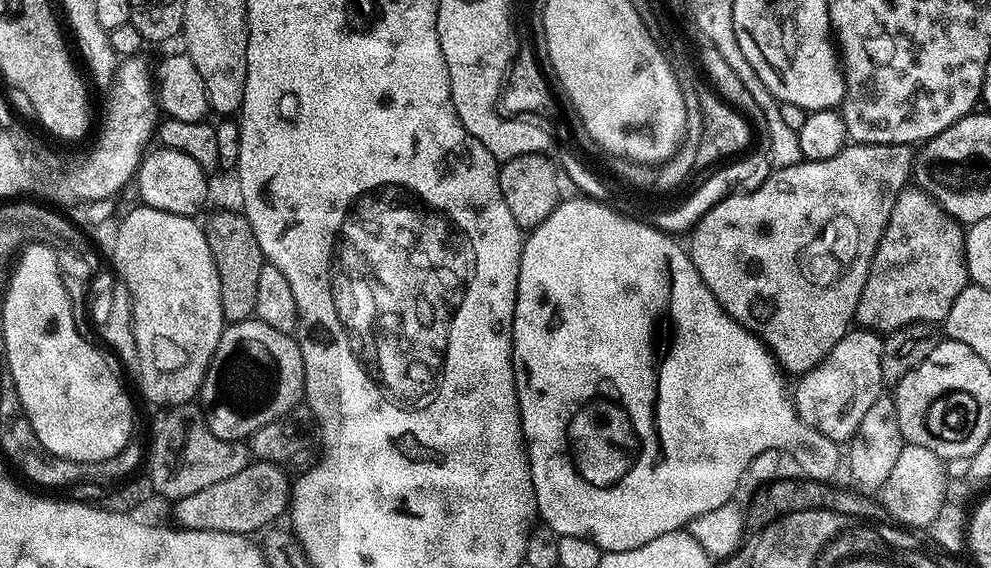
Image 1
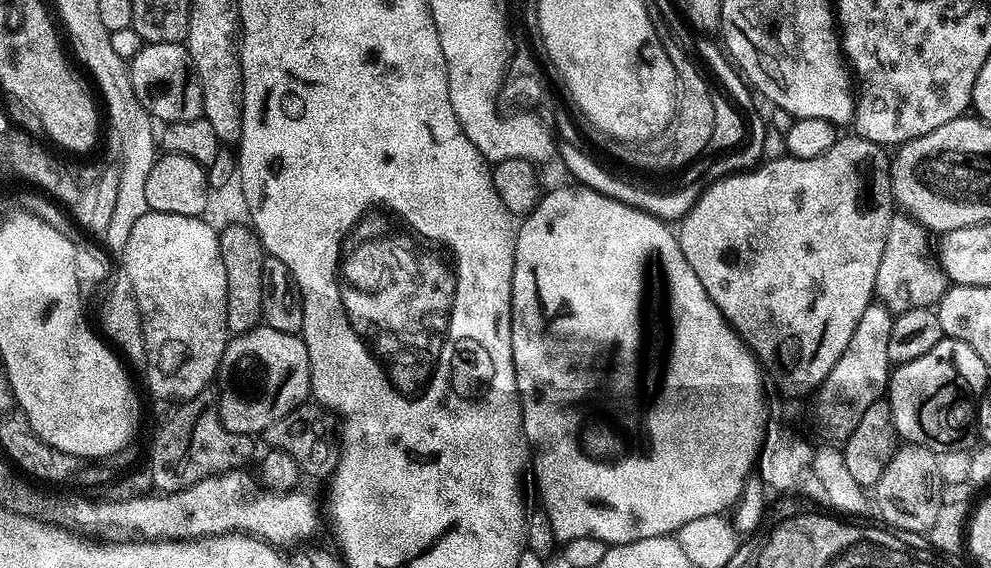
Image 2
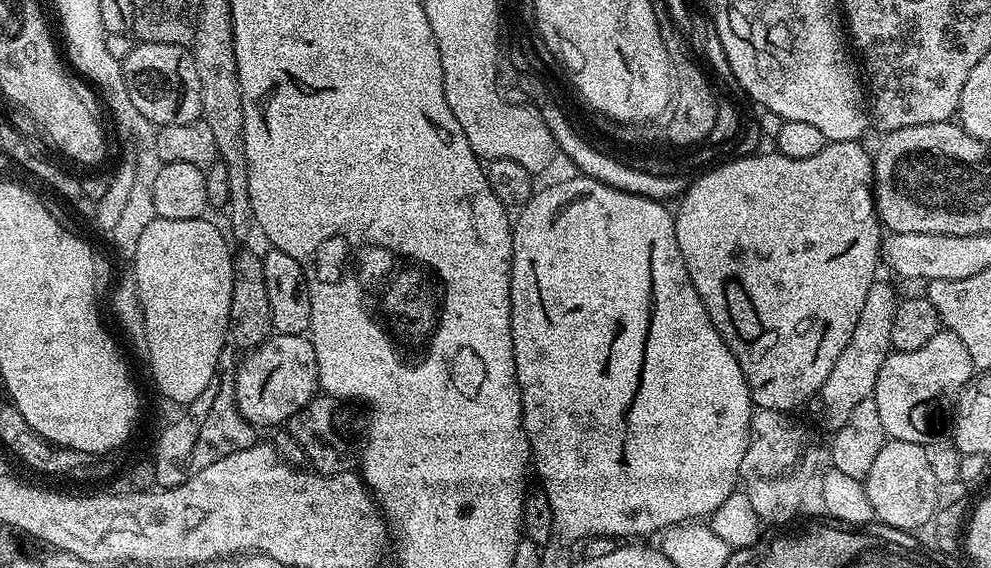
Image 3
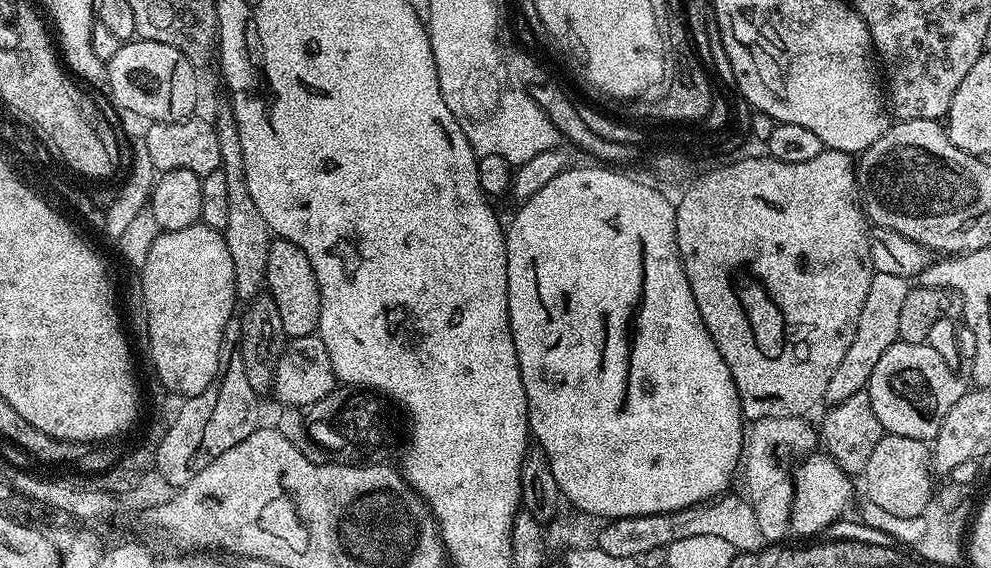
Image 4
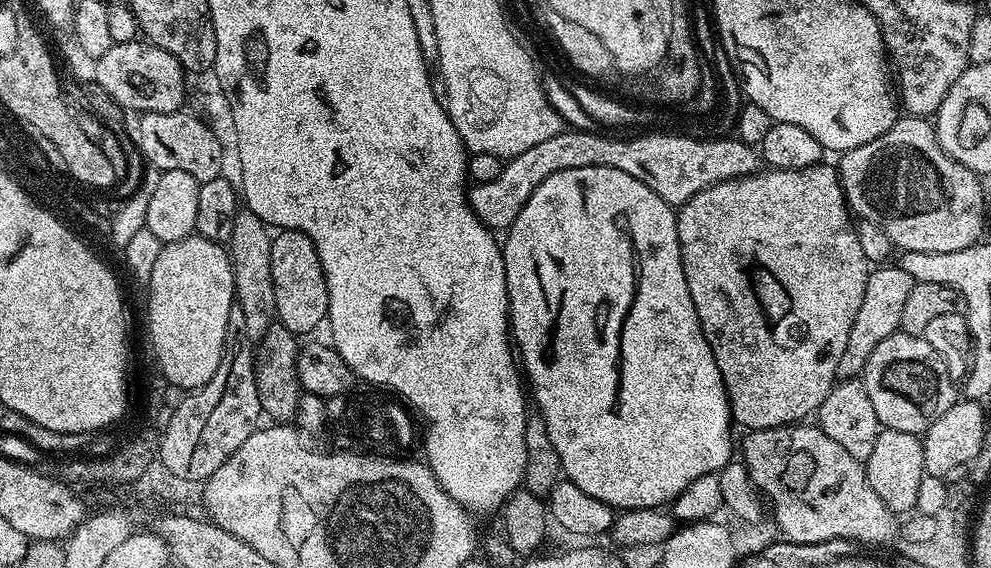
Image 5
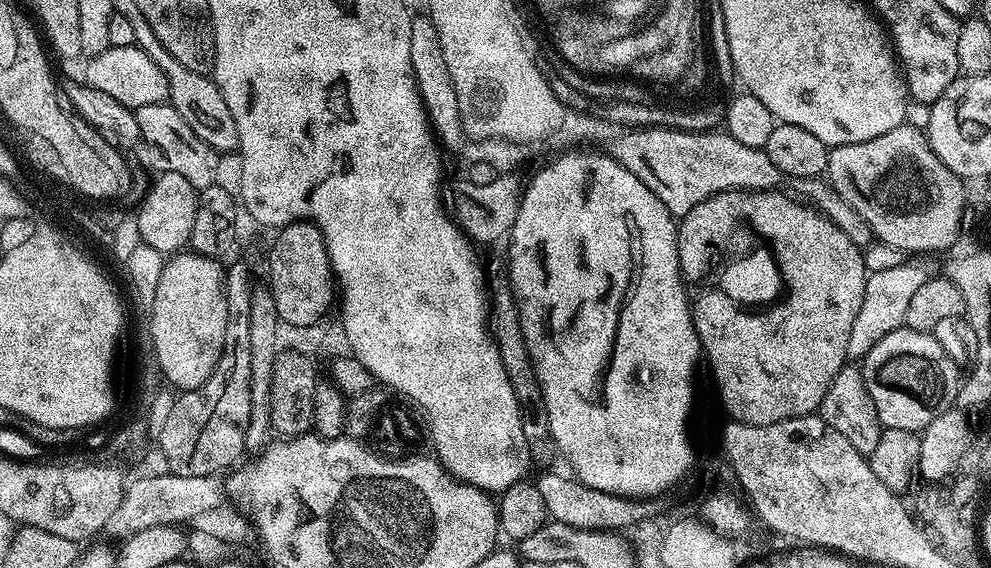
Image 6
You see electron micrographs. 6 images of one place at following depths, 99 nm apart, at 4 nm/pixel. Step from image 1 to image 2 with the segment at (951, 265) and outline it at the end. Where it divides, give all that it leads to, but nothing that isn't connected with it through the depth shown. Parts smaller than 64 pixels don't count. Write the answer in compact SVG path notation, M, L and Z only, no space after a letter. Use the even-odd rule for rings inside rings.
M893 215L890 230L886 234L886 250L882 250L882 262L878 262L874 293L875 299L893 314L919 308L935 309L950 287L948 275L934 255L934 244L932 248L928 236L929 229L911 215Z

